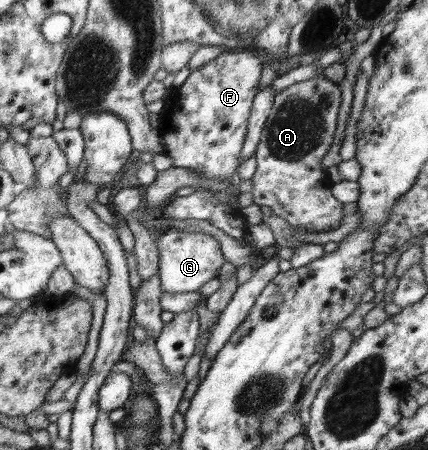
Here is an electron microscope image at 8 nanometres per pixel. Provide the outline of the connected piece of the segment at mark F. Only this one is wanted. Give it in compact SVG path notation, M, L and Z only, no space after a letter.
M253 51L223 52L201 68L191 71L185 82L174 88L172 94L165 99L166 103L159 114L161 117L157 125L157 130L163 138L165 154L173 158L173 167L188 168L216 181L230 180L239 166L247 119L259 88L259 78L261 78L264 62L265 60L253 54Z

